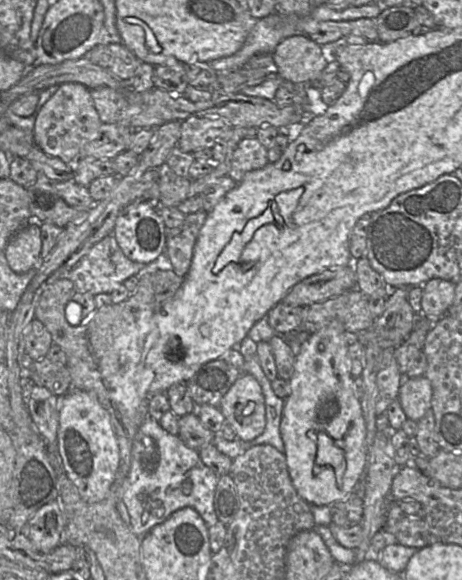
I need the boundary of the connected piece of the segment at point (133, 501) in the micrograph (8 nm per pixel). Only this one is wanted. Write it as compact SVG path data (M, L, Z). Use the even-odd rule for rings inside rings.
M148 416L134 438L131 467L121 494L130 515L132 532L142 539L155 526L185 507L195 509L208 528L214 526L219 521L214 508L219 477L203 463L199 451L189 448L179 436L170 434L158 421ZM185 478L193 481L189 495L181 490Z

